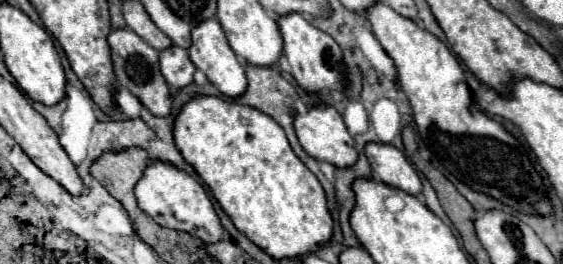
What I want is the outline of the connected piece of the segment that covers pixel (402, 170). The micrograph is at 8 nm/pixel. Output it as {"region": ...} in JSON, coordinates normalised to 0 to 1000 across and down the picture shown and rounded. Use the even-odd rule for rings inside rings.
{"region":[[[652,542],[648,549],[652,610],[663,640],[663,670],[684,701],[709,708],[730,739],[748,731],[748,678],[723,610],[723,595],[698,549],[687,542]]]}

